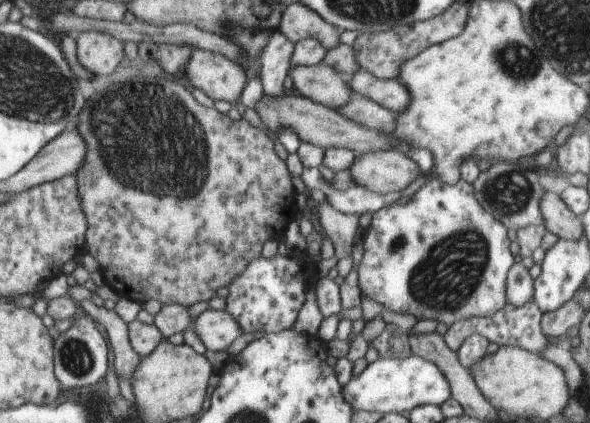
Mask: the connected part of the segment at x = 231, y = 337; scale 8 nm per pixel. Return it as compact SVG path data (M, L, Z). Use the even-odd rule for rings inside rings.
M205 310L193 320L193 330L206 350L227 351L243 334L237 319L225 310Z

